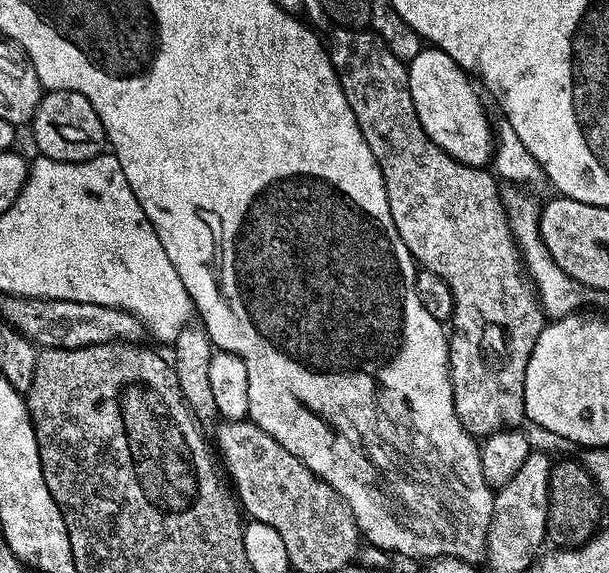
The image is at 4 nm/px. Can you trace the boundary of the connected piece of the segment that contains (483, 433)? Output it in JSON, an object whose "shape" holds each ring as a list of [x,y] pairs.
{"shape":[[[337,28],[334,31],[333,39],[327,42],[329,59],[339,76],[347,104],[351,104],[351,112],[355,112],[355,120],[359,120],[359,128],[383,172],[395,228],[399,228],[399,236],[403,236],[403,244],[407,244],[418,267],[435,272],[455,296],[449,338],[455,412],[466,432],[478,440],[486,440],[501,431],[516,431],[527,422],[527,364],[531,364],[535,344],[546,328],[547,319],[537,291],[523,269],[521,252],[505,213],[502,187],[497,187],[498,179],[492,173],[489,175],[488,169],[455,160],[427,136],[419,112],[415,112],[408,65],[390,52],[383,39],[369,30]]]}

